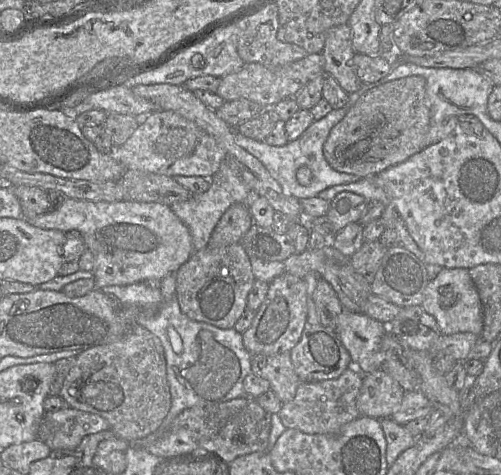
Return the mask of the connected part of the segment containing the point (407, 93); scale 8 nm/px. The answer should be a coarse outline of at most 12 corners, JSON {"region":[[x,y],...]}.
{"region":[[425,78],[364,93],[331,129],[335,171],[374,177],[425,149]]}

